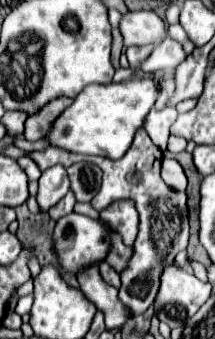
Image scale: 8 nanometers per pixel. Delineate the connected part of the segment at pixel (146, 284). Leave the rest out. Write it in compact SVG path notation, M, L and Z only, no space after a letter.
M144 129L136 132L130 150L120 160L110 160L102 156L80 156L70 154L60 148L44 148L28 152L28 158L32 158L40 170L46 170L54 164L70 166L76 160L88 160L102 168L104 180L100 192L92 198L92 206L96 210L102 210L104 206L110 206L112 202L120 198L130 198L136 202L136 208L140 212L140 232L138 240L134 244L134 256L128 264L128 268L120 274L122 286L120 286L120 300L132 310L132 316L146 312L146 308L154 302L158 290L160 290L160 276L162 272L174 262L176 254L180 250L186 250L188 236L190 236L190 224L188 224L188 206L186 206L186 192L178 192L170 188L160 178L160 162L162 152L160 148L150 140Z

